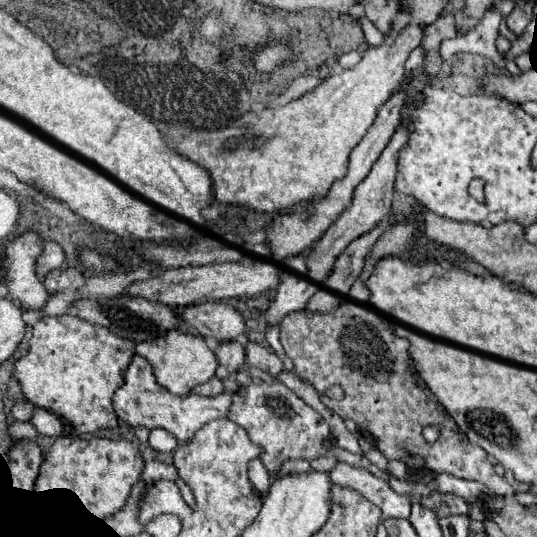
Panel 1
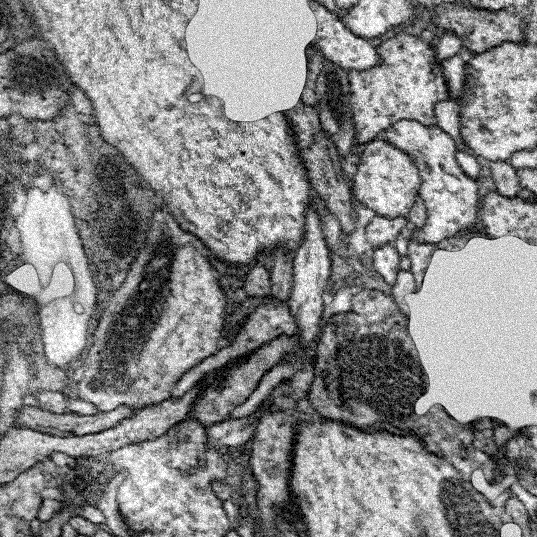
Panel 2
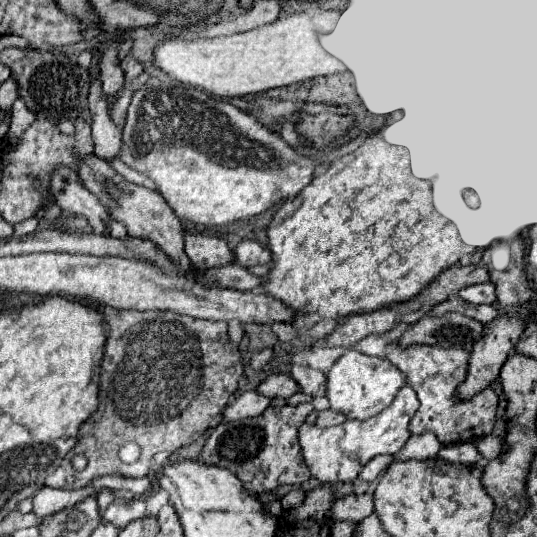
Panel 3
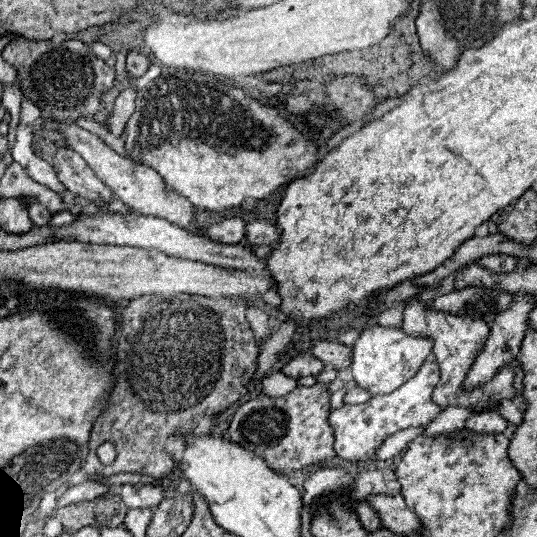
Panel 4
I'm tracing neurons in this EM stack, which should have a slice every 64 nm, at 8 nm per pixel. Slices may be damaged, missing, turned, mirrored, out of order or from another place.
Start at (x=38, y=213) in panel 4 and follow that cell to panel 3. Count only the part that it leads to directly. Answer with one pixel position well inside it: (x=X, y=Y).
(x=29, y=226)

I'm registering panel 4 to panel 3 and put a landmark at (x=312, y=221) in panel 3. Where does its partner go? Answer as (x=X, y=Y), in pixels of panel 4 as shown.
(x=326, y=200)

